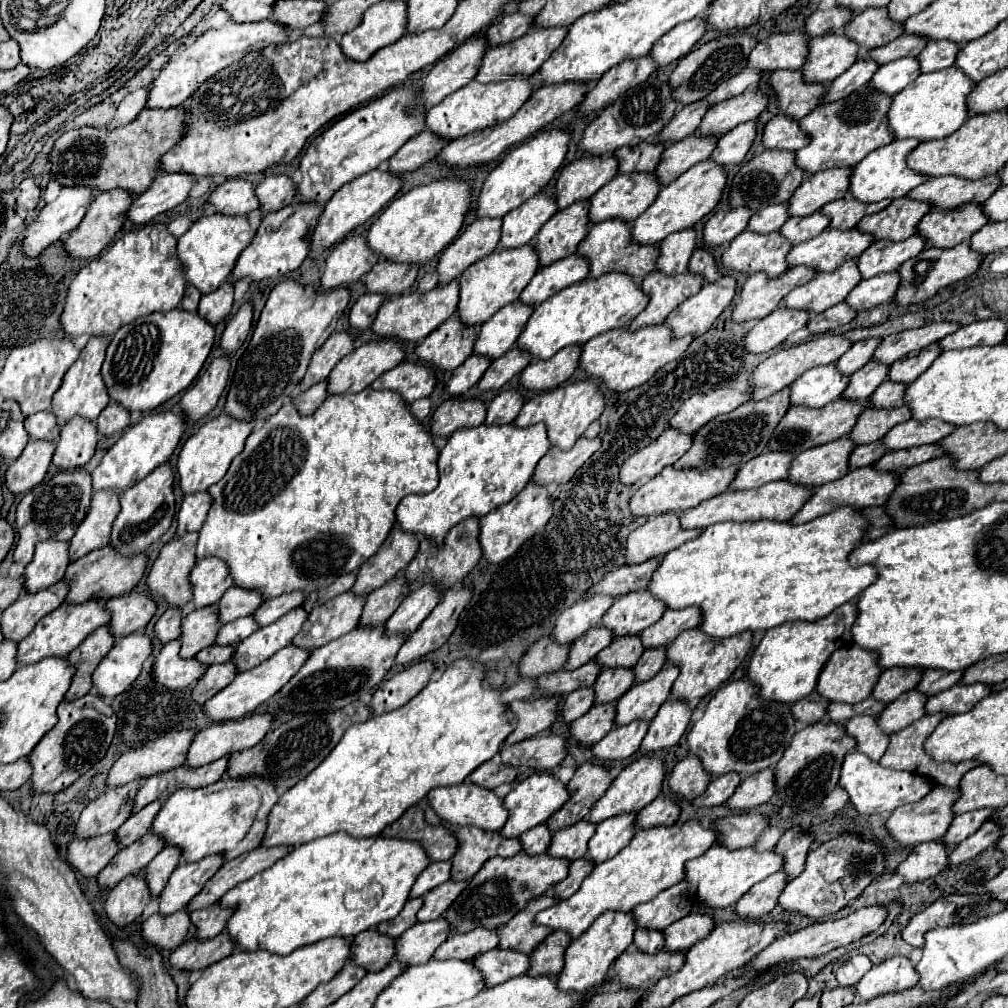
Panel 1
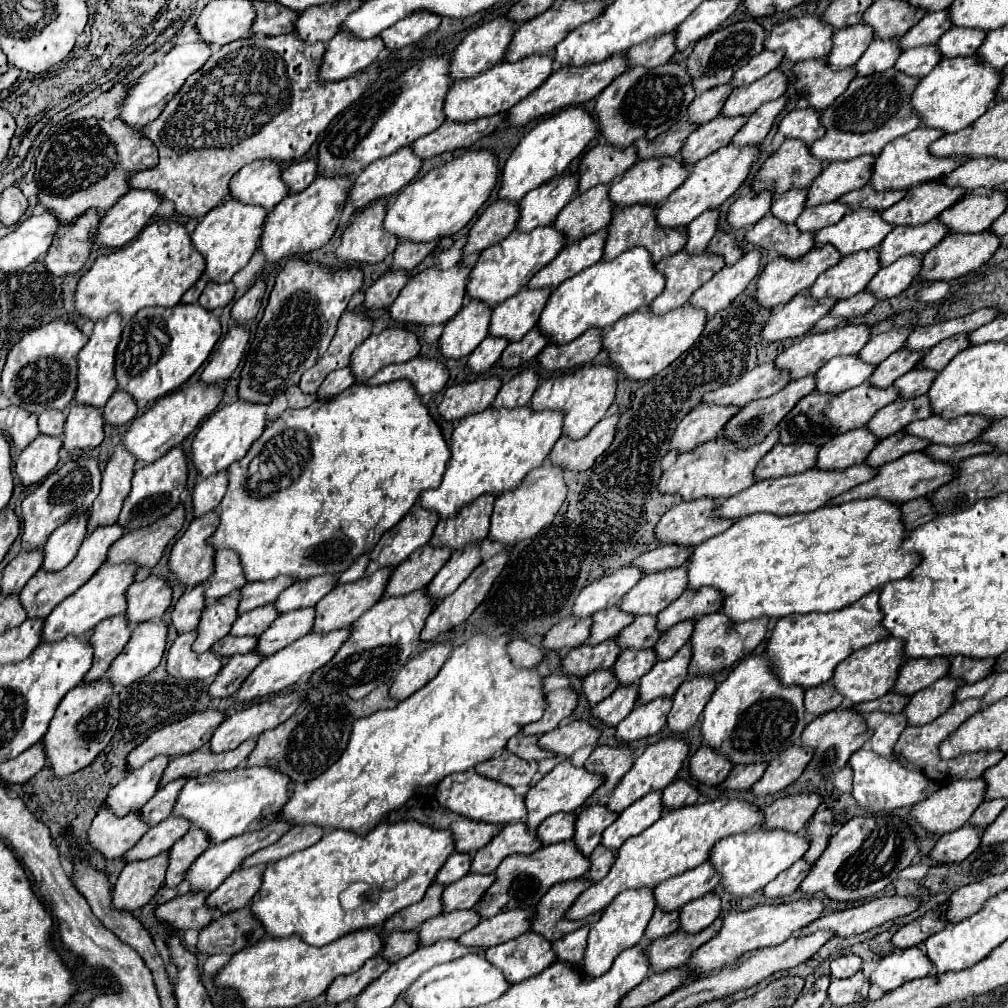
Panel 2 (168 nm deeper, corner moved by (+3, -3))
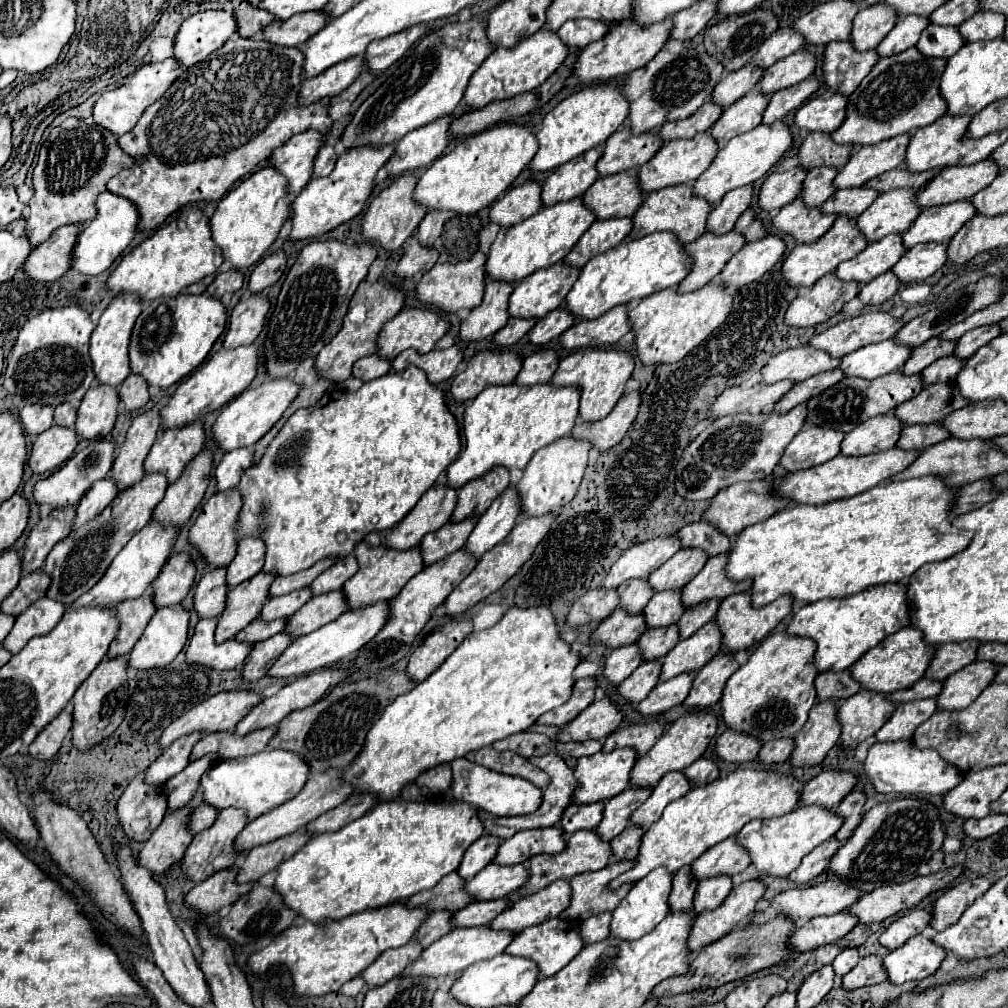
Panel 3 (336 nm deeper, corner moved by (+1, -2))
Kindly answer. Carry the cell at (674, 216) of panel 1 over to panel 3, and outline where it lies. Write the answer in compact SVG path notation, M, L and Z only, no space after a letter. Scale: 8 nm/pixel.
M776 121L768 127L758 125L756 129L734 137L732 141L728 141L724 147L718 149L710 167L696 179L694 195L706 199L710 205L720 203L728 191L750 185L750 183L758 181L760 177L764 177L766 171L784 155L784 151L790 147L790 143L792 143L792 133L788 131L788 127L782 121Z

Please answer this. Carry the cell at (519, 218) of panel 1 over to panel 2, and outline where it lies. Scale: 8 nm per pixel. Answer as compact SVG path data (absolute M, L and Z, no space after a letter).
M562 174L552 178L550 182L530 190L520 200L520 220L518 230L530 232L538 226L548 226L556 220L560 210L572 200L578 190L578 174Z

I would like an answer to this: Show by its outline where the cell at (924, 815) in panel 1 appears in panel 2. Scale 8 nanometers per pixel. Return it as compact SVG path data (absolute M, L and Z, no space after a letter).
M976 778L976 780L956 780L956 782L950 782L948 786L940 788L936 794L928 796L924 802L916 804L912 808L912 816L928 830L928 832L934 832L934 834L948 834L956 828L962 828L972 812L984 802L984 794L986 794L986 782L984 778Z

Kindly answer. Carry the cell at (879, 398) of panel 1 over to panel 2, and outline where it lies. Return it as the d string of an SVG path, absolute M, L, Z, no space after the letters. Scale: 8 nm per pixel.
M916 368L916 370L910 370L908 374L904 374L900 380L896 380L894 386L900 390L902 398L916 398L930 390L934 378L936 378L934 370Z

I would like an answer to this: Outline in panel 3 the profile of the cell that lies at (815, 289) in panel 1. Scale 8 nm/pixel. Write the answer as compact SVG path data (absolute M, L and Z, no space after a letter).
M886 235L880 241L870 243L862 253L854 259L844 261L836 267L836 277L840 281L856 281L858 285L866 285L878 275L890 271L896 261L904 255L904 245L900 235Z

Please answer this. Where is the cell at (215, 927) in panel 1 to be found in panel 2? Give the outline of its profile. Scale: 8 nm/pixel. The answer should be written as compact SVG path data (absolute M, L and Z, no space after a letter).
M268 864L238 868L212 892L212 906L216 906L222 912L238 910L238 906L248 906L262 884L262 874L266 866Z

